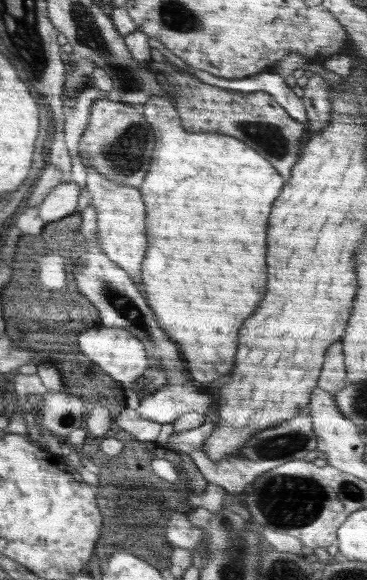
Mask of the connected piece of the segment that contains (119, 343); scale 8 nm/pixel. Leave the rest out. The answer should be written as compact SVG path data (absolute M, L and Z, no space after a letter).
M100 325L94 329L83 329L79 333L82 353L92 359L106 375L118 381L122 389L136 387L139 379L143 379L146 370L150 369L150 355L146 355L146 345L136 339L130 331L120 327L104 327Z

